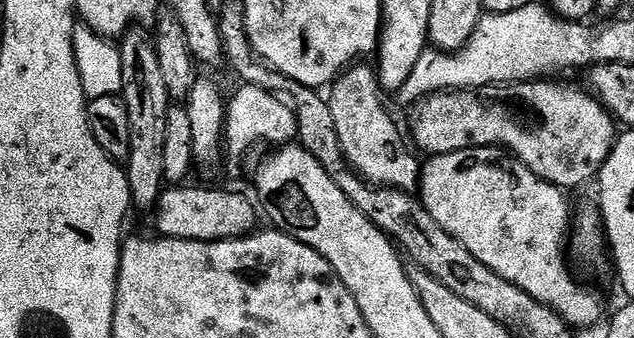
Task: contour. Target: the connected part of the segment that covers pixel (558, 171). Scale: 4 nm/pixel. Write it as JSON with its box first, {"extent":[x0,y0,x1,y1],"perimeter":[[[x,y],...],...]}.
{"extent":[412,81,617,190],"perimeter":[[[527,81],[476,92],[444,92],[426,97],[413,114],[412,145],[425,156],[499,145],[535,173],[537,178],[564,190],[581,186],[600,173],[601,165],[609,158],[617,139],[617,126],[612,115],[593,95],[571,88],[556,88],[551,82]]]}

